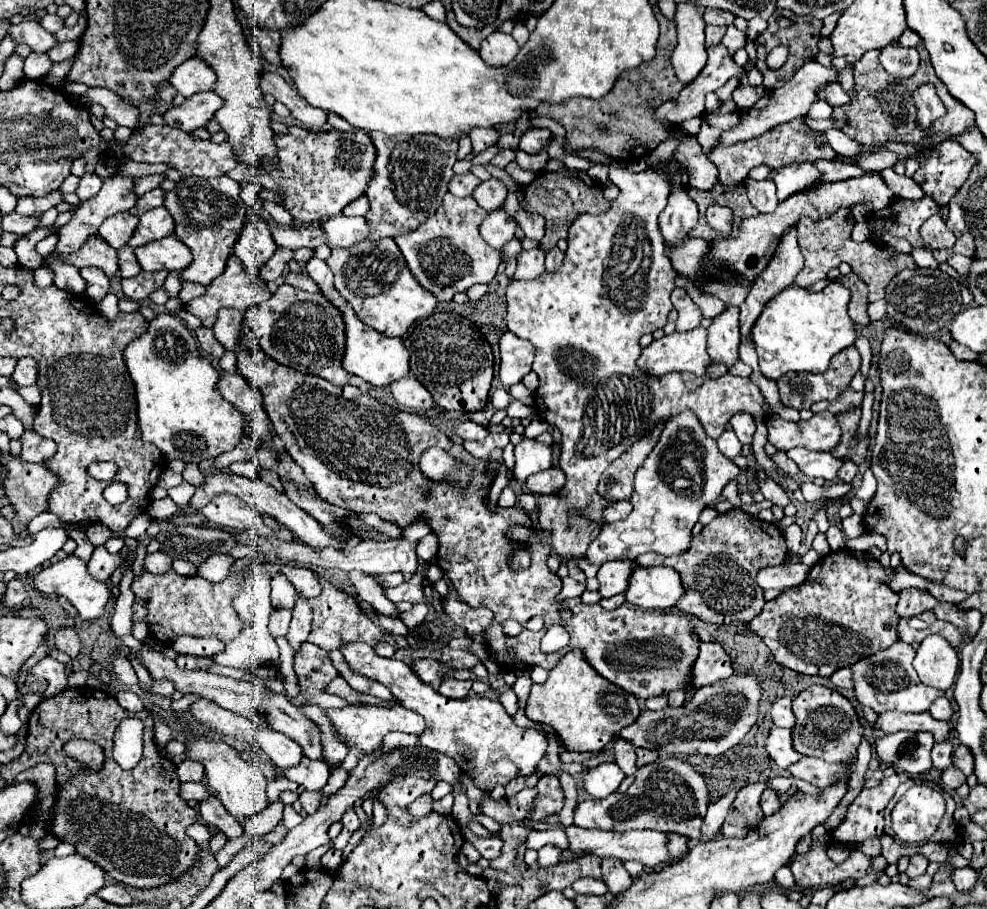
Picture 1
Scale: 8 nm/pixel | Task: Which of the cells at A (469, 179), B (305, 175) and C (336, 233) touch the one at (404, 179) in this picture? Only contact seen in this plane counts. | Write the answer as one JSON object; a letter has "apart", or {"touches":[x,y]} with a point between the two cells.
{"A":{"touches":[448,182]},"B":{"touches":[372,163]},"C":{"touches":[368,226]}}

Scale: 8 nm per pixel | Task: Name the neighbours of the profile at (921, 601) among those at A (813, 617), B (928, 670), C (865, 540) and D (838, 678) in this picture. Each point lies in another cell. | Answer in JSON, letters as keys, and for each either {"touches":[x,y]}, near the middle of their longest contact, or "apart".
{"A":{"touches":[896,605]},"B":"apart","C":"apart","D":"apart"}

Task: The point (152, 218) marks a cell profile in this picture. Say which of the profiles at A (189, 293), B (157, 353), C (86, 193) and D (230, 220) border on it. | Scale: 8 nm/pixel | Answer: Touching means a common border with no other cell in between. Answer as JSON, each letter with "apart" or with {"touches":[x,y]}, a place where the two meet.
{"A":"apart","B":"apart","C":"apart","D":{"touches":[172,218]}}

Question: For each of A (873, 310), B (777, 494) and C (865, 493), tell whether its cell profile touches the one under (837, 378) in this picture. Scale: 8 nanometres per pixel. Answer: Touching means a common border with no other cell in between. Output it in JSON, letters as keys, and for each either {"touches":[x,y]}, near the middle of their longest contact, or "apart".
{"A":"apart","B":"apart","C":"apart"}

